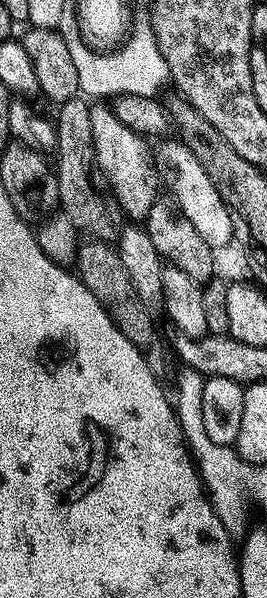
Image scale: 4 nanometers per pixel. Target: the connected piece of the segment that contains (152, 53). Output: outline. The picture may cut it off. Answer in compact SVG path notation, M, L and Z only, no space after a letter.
M144 26L136 30L136 42L112 62L112 58L92 58L80 42L66 42L66 48L70 48L70 57L74 60L74 69L78 71L78 84L80 94L92 100L108 100L117 94L129 94L130 96L146 96L155 98L161 92L160 89L169 85L168 65L162 56L162 52L156 43L154 32L148 34Z

